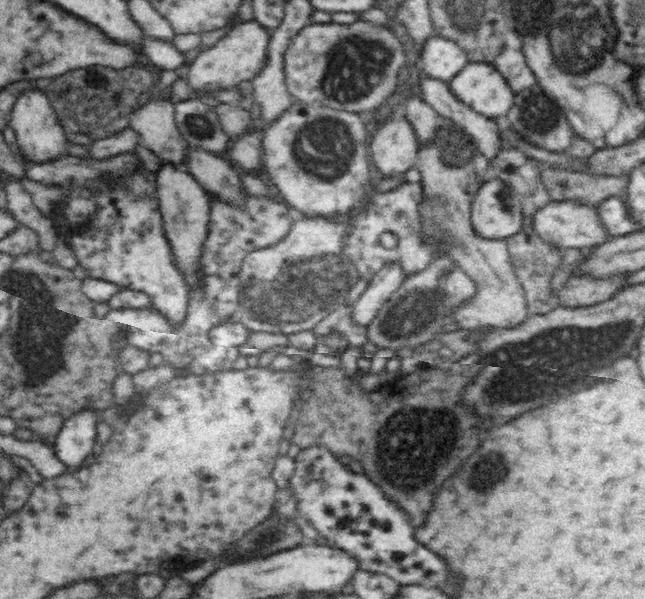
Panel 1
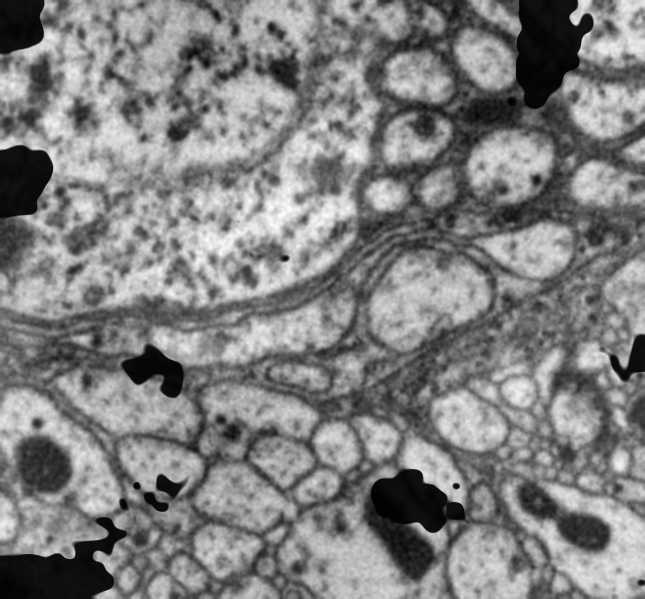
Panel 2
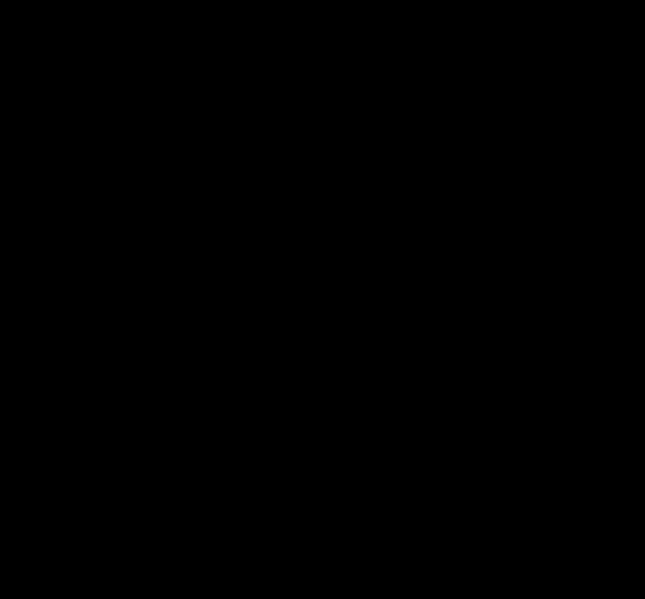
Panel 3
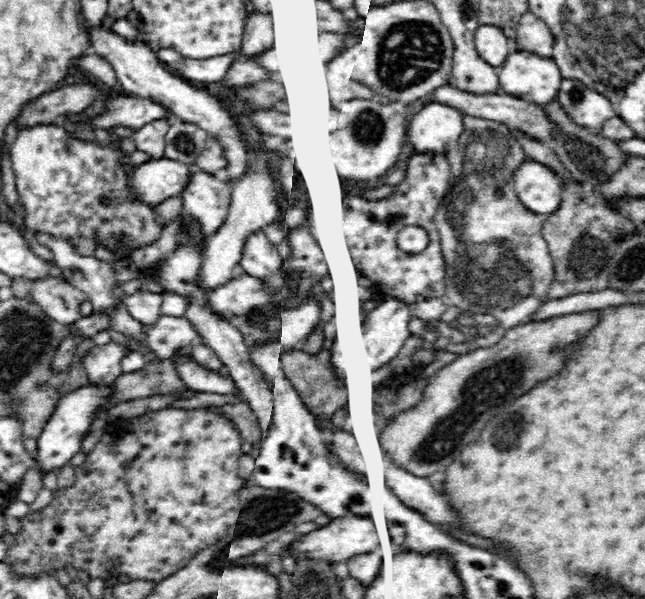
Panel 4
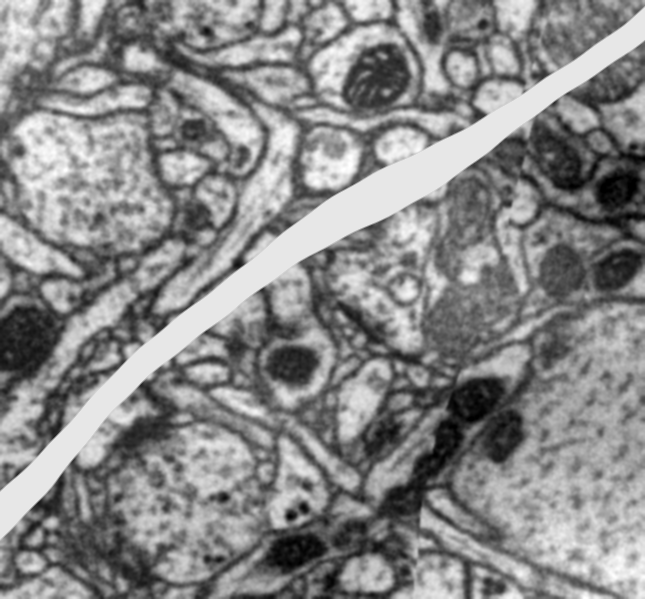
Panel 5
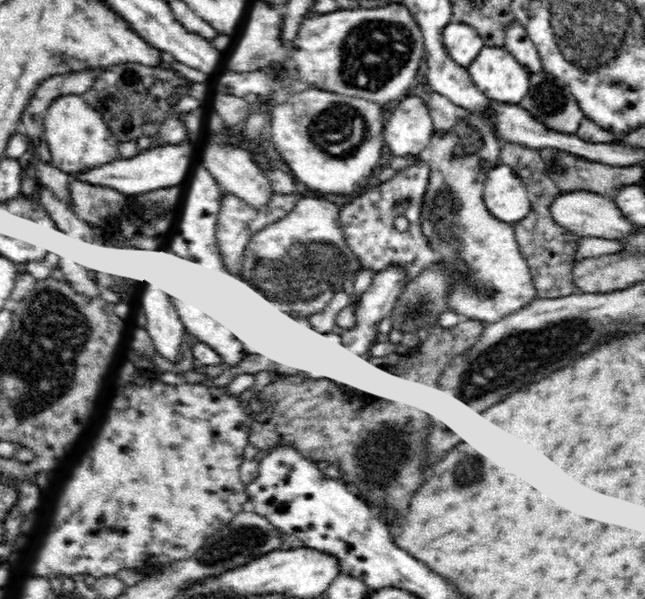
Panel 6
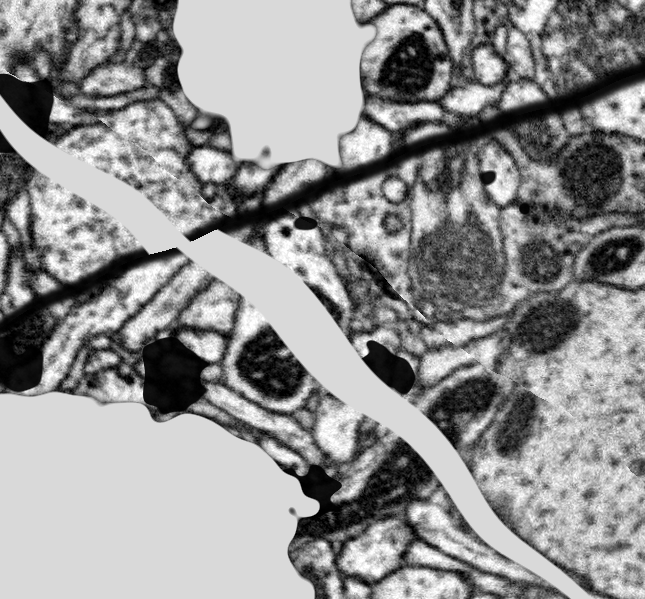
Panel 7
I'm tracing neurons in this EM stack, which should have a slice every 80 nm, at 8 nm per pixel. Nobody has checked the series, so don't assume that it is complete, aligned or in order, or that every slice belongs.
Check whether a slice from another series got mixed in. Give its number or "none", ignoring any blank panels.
2

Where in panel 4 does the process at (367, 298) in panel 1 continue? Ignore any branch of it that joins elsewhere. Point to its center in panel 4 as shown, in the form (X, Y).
(385, 329)

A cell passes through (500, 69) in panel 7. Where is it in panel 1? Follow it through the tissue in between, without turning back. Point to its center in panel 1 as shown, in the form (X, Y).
(441, 59)

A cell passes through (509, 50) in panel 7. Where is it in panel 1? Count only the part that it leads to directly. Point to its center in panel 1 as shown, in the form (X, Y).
(512, 63)

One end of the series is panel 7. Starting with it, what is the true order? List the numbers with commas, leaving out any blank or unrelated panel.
7, 5, 4, 6, 1

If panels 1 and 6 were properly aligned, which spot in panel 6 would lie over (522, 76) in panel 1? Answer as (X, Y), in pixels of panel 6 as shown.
(532, 60)

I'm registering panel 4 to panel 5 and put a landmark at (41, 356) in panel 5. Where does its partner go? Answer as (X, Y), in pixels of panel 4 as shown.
(31, 367)

